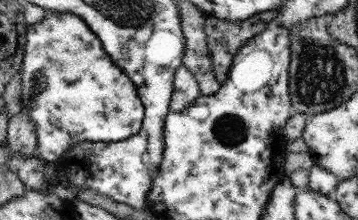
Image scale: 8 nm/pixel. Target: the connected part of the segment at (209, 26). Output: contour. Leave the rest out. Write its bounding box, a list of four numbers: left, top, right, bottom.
[203,16,267,84]

